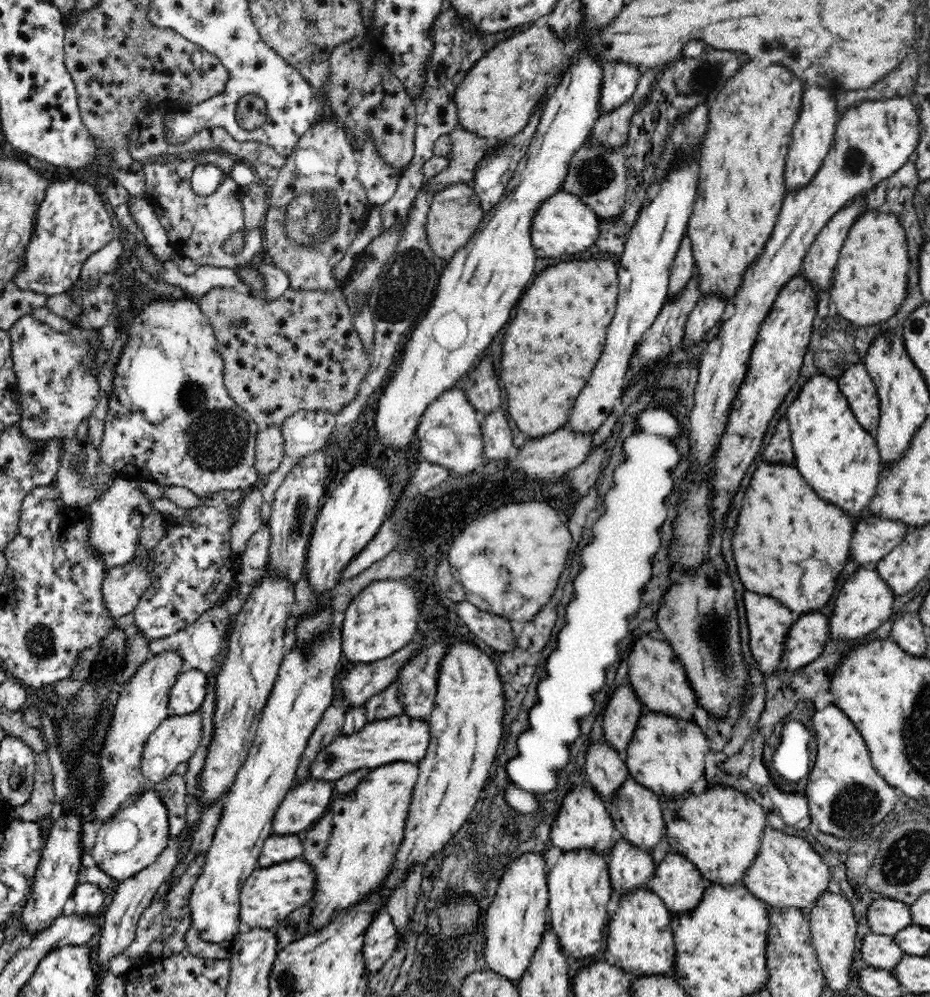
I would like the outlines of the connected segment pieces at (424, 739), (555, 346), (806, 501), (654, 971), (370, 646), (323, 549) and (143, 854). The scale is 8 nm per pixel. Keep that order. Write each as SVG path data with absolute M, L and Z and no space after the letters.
M406 713L366 723L356 734L340 735L332 741L332 744L319 752L311 766L310 778L332 782L361 768L372 769L396 761L418 763L427 753L430 739L430 727L427 721L412 718Z
M574 259L546 268L522 296L522 302L504 338L502 382L508 396L508 412L528 439L542 438L567 426L574 400L586 386L588 376L604 350L606 328L617 309L618 295L619 280L614 262Z
M763 461L746 490L732 536L734 560L744 588L780 600L798 616L810 610L818 612L832 598L834 584L850 559L854 522L836 505L820 500L796 468L770 466Z
M638 889L618 900L618 912L608 926L607 957L612 964L633 977L666 976L675 978L676 955L671 918L673 914L654 891Z
M376 580L363 588L345 610L341 624L343 655L350 662L376 662L382 660L408 643L419 634L420 602L412 588L398 580Z
M370 462L350 468L340 483L330 486L318 511L307 551L305 577L317 594L332 590L338 584L340 572L376 536L391 509L390 496L386 474Z
M149 787L130 806L113 815L114 818L98 830L96 844L90 850L90 855L94 859L94 865L106 873L106 876L122 882L150 866L162 854L171 834L168 830L166 805Z

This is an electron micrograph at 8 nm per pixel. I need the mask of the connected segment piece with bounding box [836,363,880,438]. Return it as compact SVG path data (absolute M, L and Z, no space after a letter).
M865 363L853 364L836 380L856 421L872 437L877 437L880 405L876 385Z

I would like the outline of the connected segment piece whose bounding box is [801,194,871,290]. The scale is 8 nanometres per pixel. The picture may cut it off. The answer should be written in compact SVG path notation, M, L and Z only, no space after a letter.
M866 194L856 196L850 205L844 204L817 234L801 265L801 272L816 290L829 288L848 231L866 210L871 210L867 208Z

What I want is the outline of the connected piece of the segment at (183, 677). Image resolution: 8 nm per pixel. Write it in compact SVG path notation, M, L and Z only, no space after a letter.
M191 669L176 676L170 692L170 715L192 714L202 707L206 696L206 676L204 671L198 669Z

